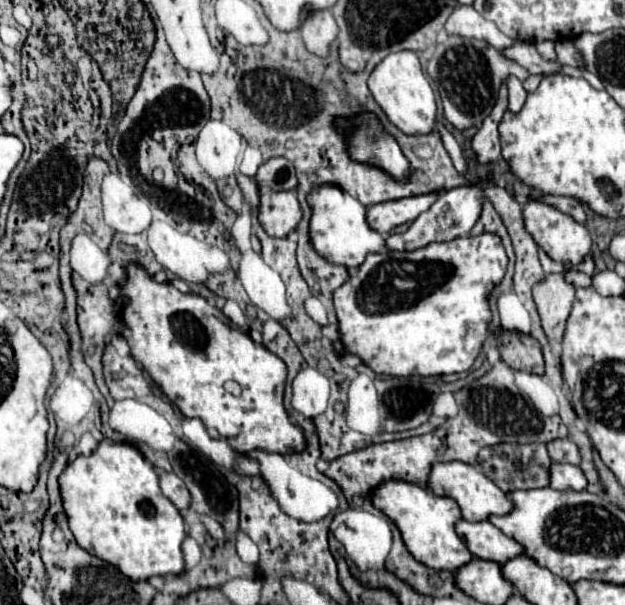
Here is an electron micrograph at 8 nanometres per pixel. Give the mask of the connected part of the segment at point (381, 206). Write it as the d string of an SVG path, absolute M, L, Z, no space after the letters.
M443 191L371 205L367 209L367 221L375 231L379 231L381 235L387 235L393 227L407 223L407 221L415 221L415 217L419 217L423 211L427 211L435 203L435 199L439 199L441 195L443 195Z

